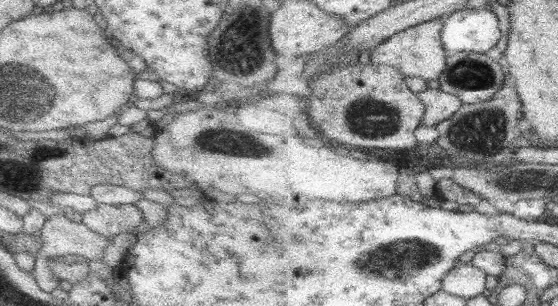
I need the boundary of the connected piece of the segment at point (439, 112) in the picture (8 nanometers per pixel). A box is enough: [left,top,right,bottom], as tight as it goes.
[418,89,465,126]

